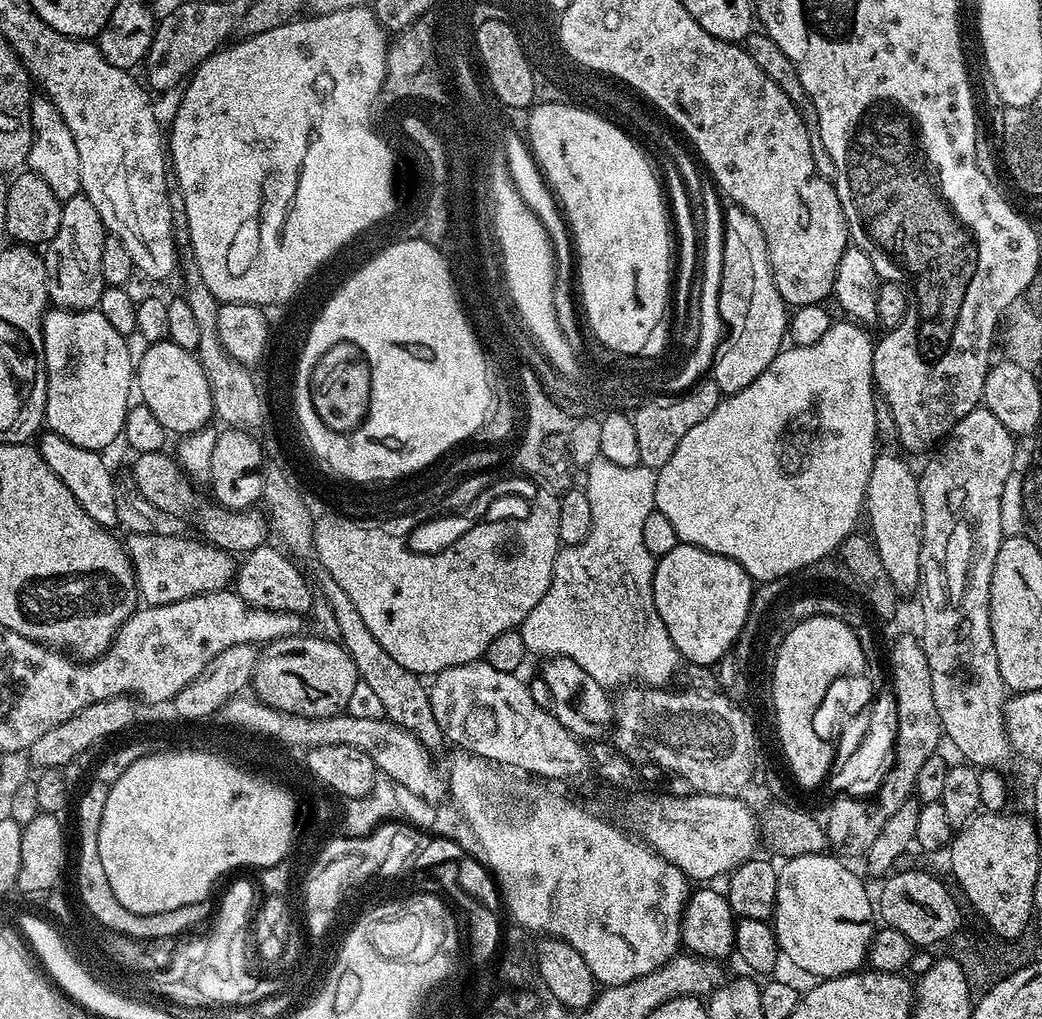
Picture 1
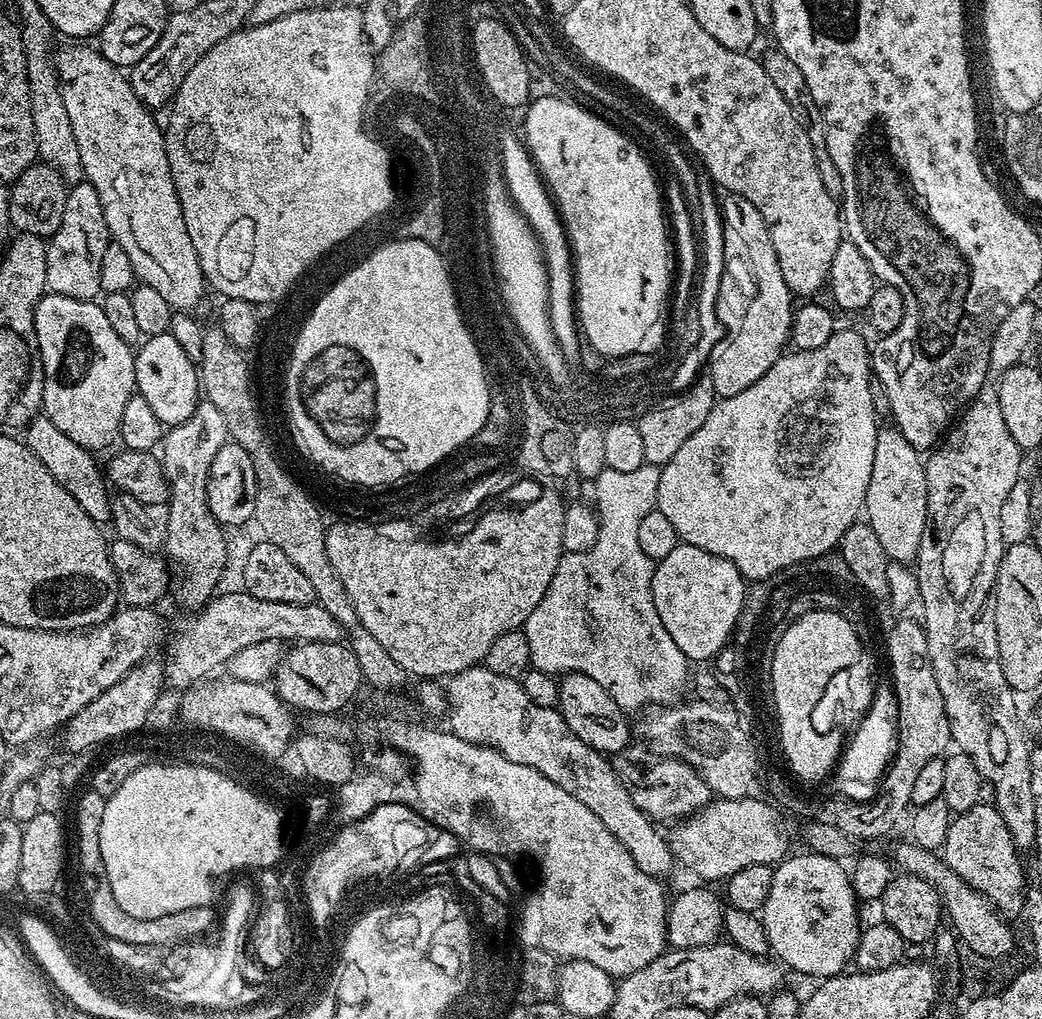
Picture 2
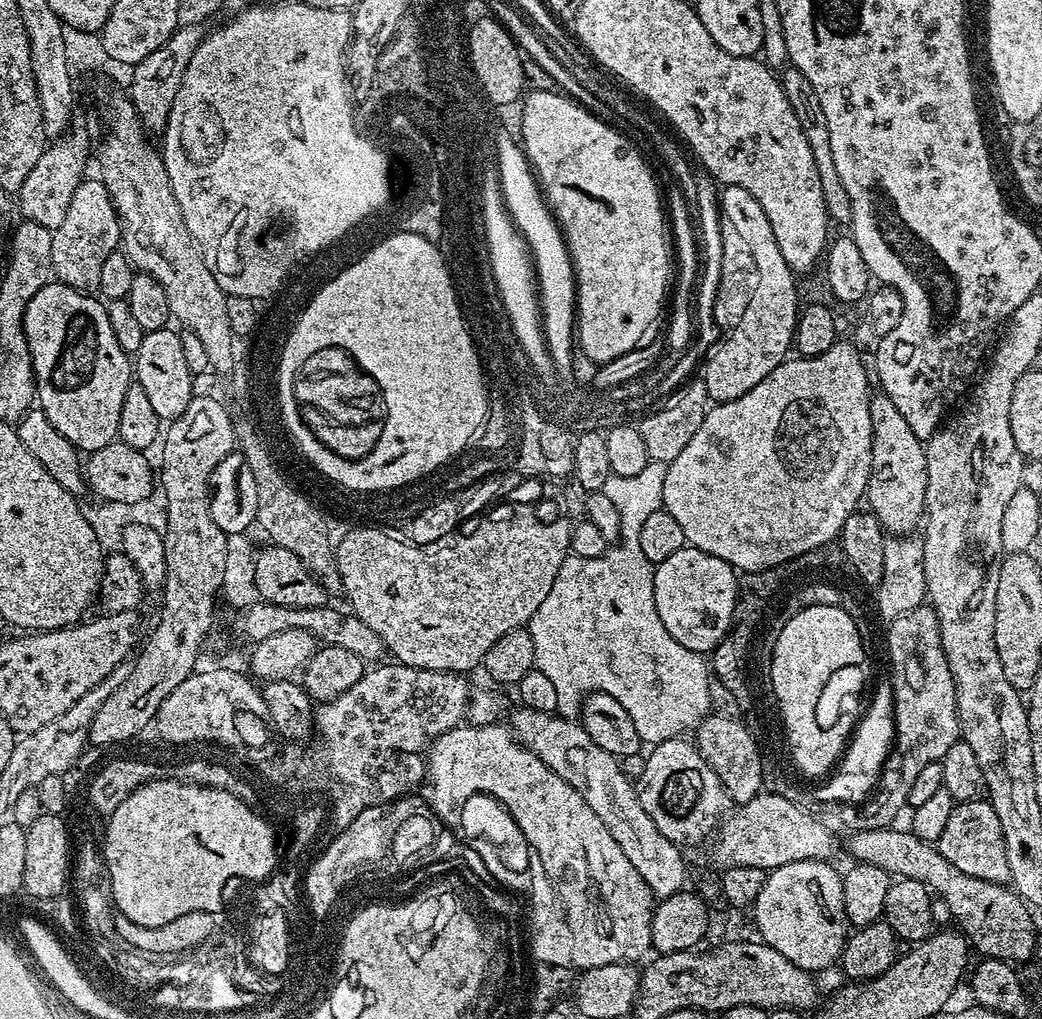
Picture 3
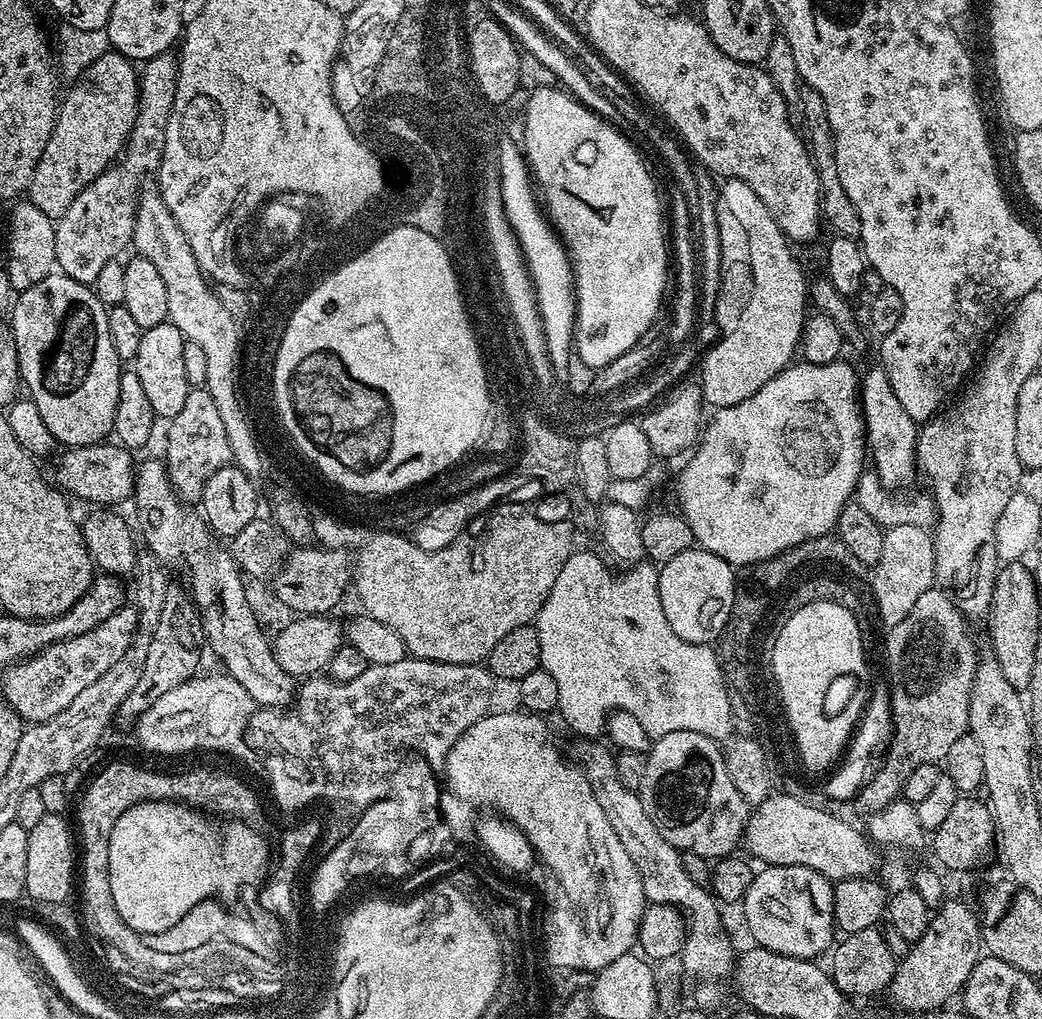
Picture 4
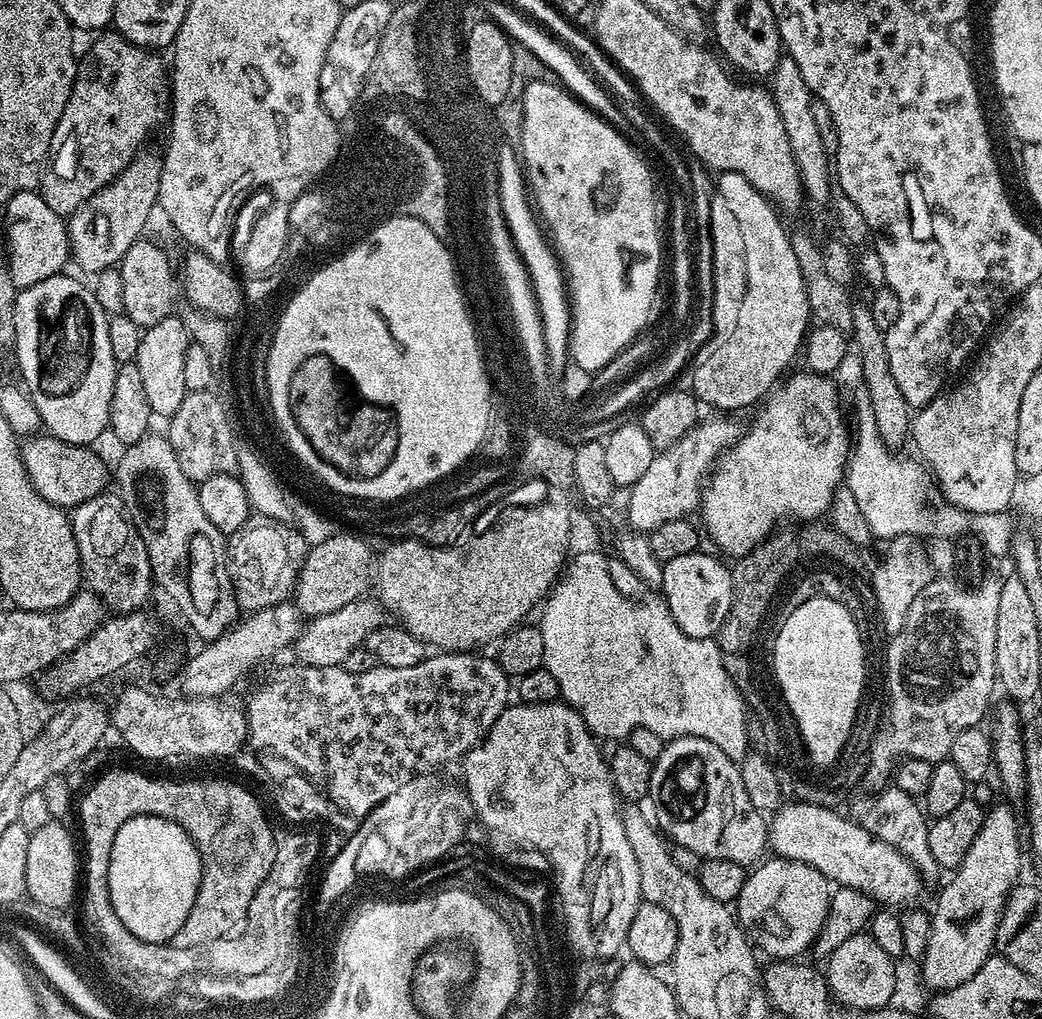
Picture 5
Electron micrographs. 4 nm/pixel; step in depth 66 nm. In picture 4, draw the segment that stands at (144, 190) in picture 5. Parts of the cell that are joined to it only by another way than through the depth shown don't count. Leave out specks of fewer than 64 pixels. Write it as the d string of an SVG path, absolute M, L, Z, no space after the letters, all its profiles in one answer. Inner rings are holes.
M171 51L143 61L138 76L136 125L132 127L122 159L94 178L94 182L87 184L76 195L74 202L70 202L66 214L55 221L56 268L63 275L74 278L74 282L90 286L98 278L102 266L117 259L124 244L133 243L136 207L142 195L140 183L147 176L155 177L160 171L160 154L166 146L166 126L170 126L172 103L176 97L177 67L177 57Z

